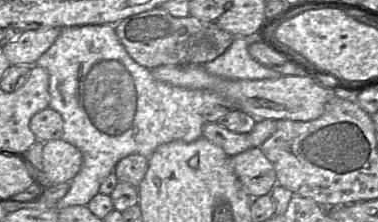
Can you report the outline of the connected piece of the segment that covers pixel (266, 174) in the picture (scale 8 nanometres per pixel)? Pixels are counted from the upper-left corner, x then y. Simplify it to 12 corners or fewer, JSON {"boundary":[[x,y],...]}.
{"boundary":[[260,147],[230,157],[252,199],[271,195],[276,173]]}

